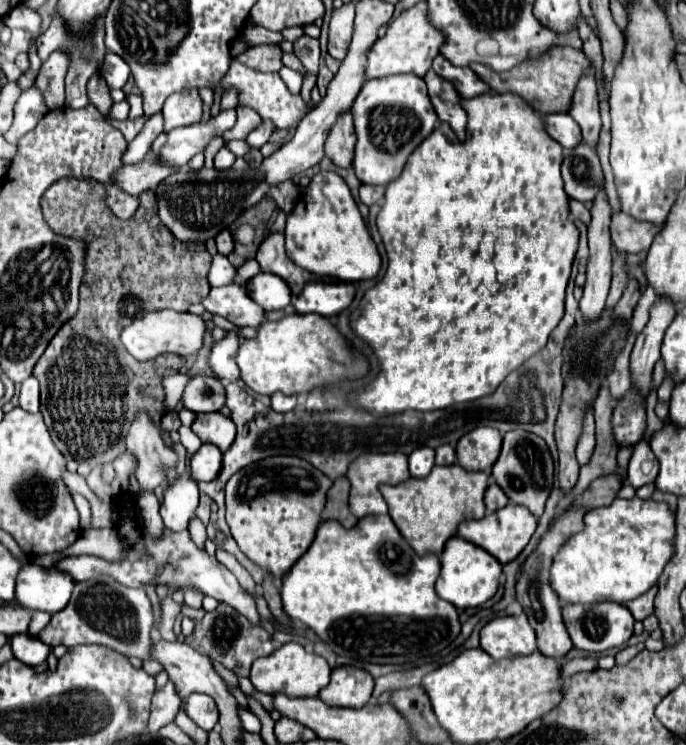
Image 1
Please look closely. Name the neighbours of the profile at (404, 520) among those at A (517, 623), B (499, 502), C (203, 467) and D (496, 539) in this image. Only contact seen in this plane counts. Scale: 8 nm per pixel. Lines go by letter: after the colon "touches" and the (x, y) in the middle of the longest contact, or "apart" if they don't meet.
A: apart
B: touches (483, 496)
C: apart
D: touches (469, 520)

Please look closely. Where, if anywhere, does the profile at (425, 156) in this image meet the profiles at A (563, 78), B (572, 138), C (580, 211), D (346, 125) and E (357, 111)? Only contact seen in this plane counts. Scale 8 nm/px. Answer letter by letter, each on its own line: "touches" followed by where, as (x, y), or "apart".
A: touches (517, 95)
B: touches (550, 135)
C: touches (570, 213)
D: apart
E: touches (409, 156)

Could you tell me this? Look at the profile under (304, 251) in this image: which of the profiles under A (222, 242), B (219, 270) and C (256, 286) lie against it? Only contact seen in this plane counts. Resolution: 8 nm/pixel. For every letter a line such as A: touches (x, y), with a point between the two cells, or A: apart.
A: apart
B: apart
C: apart

